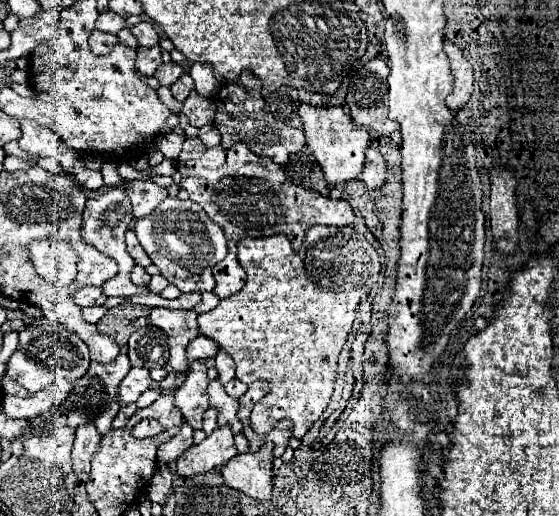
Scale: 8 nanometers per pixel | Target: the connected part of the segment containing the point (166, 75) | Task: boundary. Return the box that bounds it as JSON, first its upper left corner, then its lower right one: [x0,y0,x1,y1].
[154,63,184,87]

